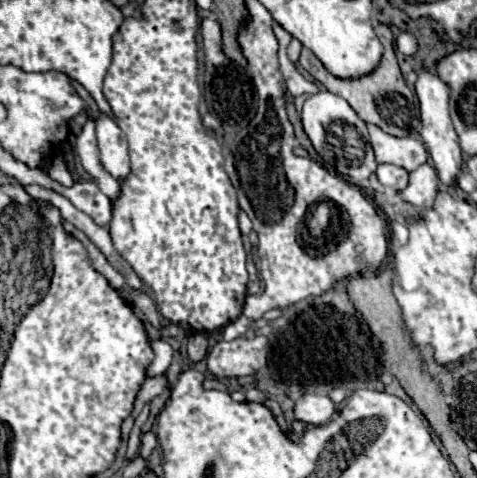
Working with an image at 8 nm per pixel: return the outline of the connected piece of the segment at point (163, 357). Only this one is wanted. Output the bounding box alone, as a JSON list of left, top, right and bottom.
[148,340,174,376]

